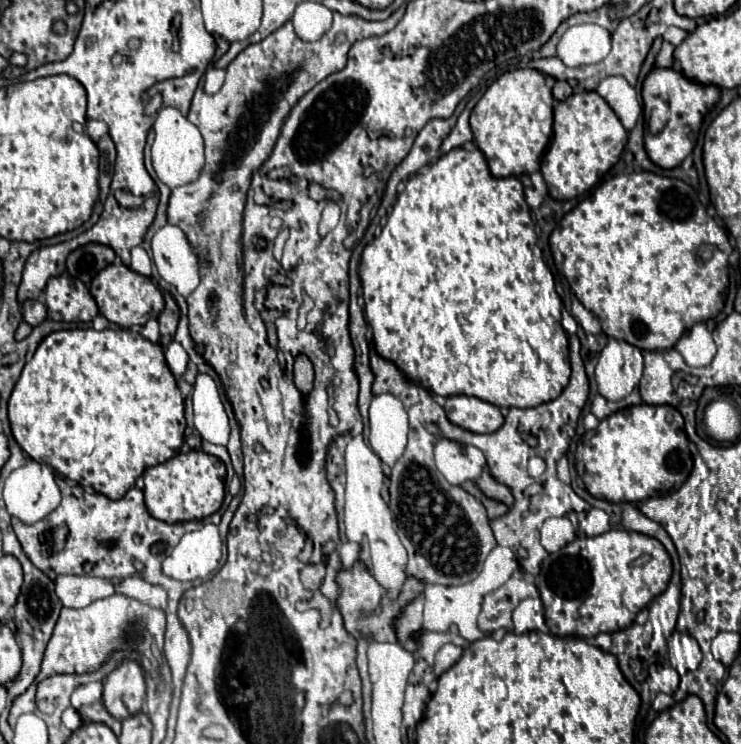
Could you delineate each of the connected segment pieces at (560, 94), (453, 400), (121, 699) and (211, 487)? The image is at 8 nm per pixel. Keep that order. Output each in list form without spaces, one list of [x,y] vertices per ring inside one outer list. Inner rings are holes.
[[[557,80],[554,87],[552,87],[552,95],[554,95],[554,99],[564,101],[564,99],[568,99],[572,95],[572,89],[570,89],[570,85],[566,81]]]
[[[468,395],[448,397],[444,411],[454,425],[472,433],[494,433],[504,423],[496,405]]]
[[[134,661],[120,665],[104,681],[102,693],[104,707],[118,721],[128,719],[128,715],[136,715],[136,711],[142,709],[144,697],[146,697],[144,673],[142,667]]]
[[[202,451],[178,453],[166,463],[148,467],[148,471],[144,471],[142,477],[144,477],[144,501],[148,513],[164,523],[206,519],[220,509],[224,499],[226,467],[218,457],[212,457]]]

